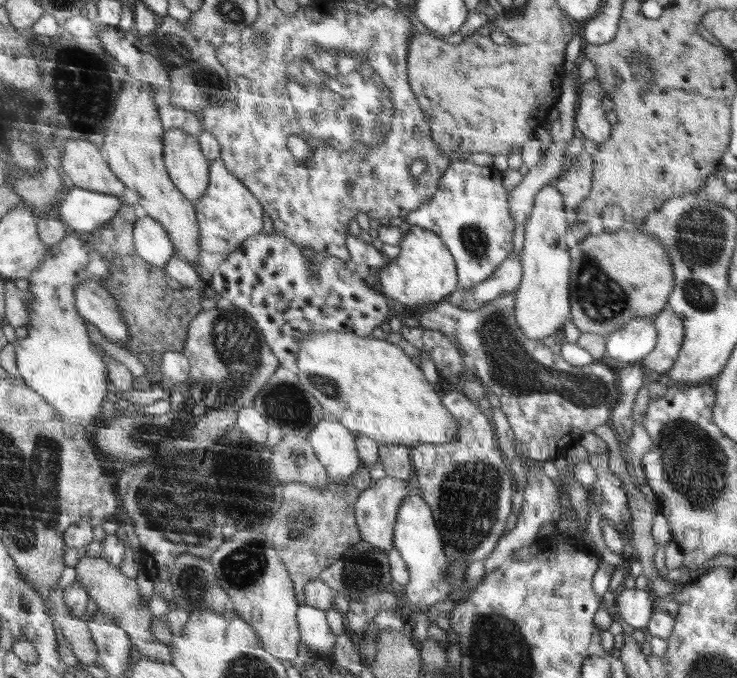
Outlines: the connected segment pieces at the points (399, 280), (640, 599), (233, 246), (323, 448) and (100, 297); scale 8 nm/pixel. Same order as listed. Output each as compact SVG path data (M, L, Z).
M413 226L400 244L398 257L388 260L386 266L377 269L380 291L391 299L412 307L412 311L439 303L458 288L455 260L448 245L437 233Z
M619 589L615 606L620 619L635 630L644 630L652 616L652 600L648 598L647 589Z
M220 157L214 160L210 186L203 196L192 201L198 221L200 250L198 250L198 260L190 263L200 265L206 277L218 269L218 265L232 251L236 251L242 243L249 240L251 236L258 235L262 230L262 214L265 210L262 210L262 206L258 204L259 200L254 198L246 184L229 169L224 168L224 163L225 161Z
M325 414L307 439L326 469L330 483L347 483L349 476L362 465L356 434L332 415Z
M84 281L75 286L74 295L76 295L75 307L79 315L96 325L108 341L114 343L120 341L122 345L127 345L130 342L129 330L127 330L118 303L103 286L100 286L97 282Z

